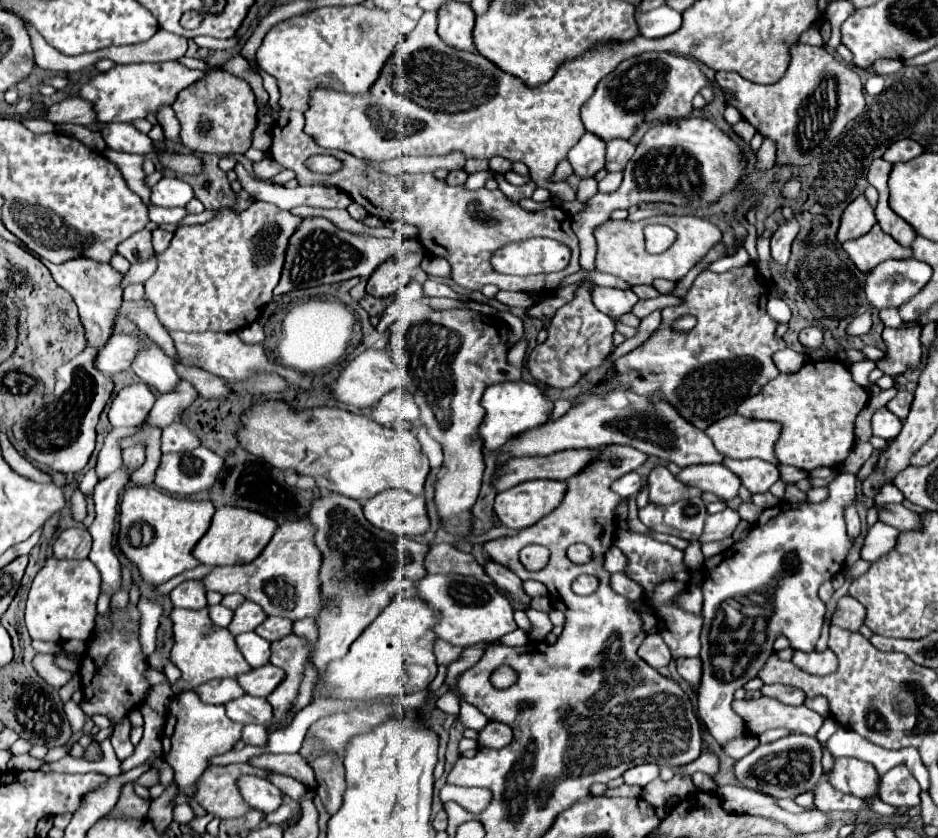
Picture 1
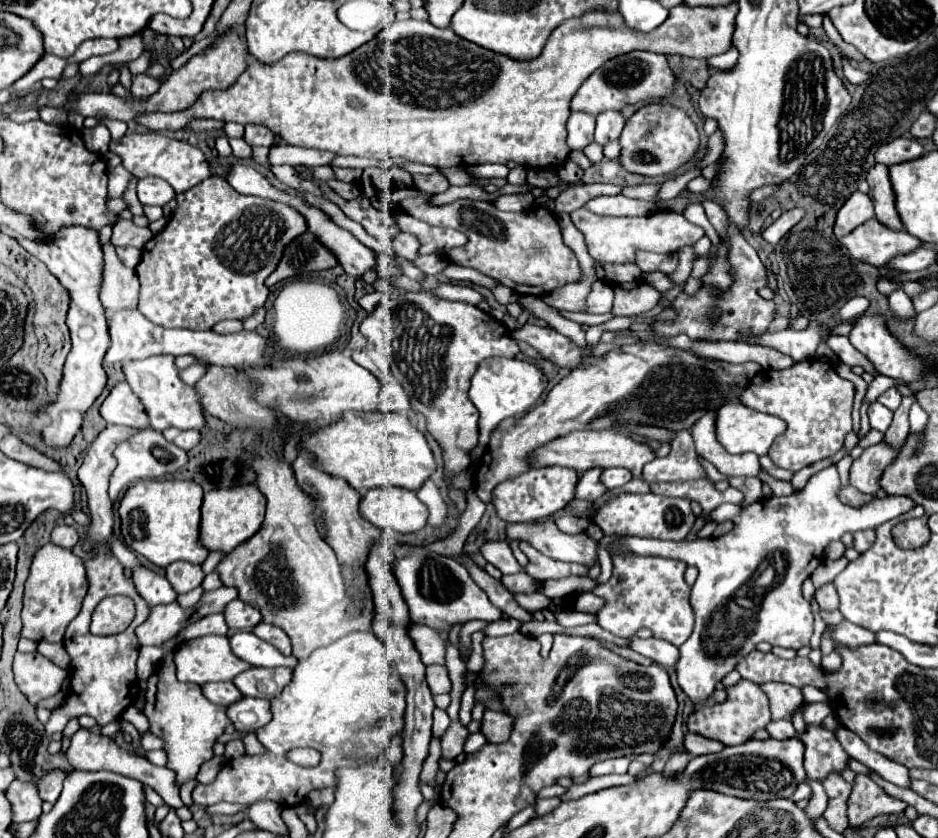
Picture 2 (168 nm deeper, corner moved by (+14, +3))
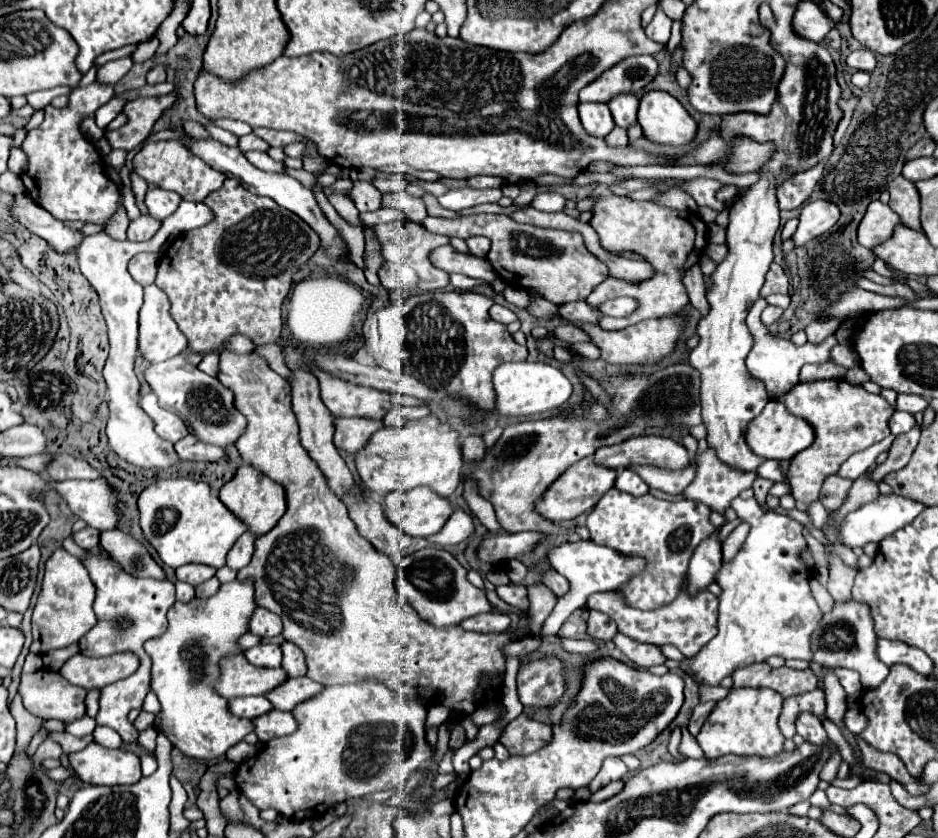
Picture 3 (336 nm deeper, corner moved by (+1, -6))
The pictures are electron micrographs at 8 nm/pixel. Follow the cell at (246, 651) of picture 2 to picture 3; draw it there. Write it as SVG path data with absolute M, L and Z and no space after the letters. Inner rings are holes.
M259 644L245 652L245 658L255 666L279 668L281 666L281 648L277 644Z

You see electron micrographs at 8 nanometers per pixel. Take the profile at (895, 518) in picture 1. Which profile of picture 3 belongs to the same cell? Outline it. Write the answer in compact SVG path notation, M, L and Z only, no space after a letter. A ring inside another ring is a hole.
M831 474L825 482L823 482L823 488L821 488L821 494L819 494L819 502L825 506L825 510L835 510L843 504L843 498L847 496L849 488L851 488L853 480L847 480L847 478L839 478L837 474Z

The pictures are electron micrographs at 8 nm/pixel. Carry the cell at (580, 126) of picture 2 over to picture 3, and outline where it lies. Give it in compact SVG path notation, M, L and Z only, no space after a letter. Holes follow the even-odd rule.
M581 102L579 118L585 130L593 136L607 136L615 126L607 104L601 104L601 102Z

